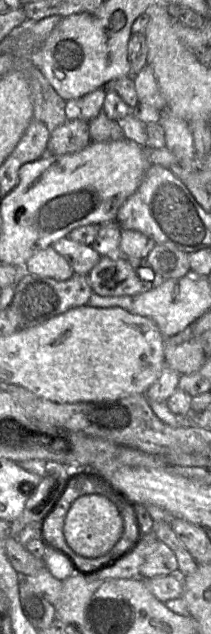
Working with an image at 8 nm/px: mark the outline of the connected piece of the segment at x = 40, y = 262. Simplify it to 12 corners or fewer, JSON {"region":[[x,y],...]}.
{"region":[[53,246],[26,261],[27,273],[58,281],[74,274]]}

